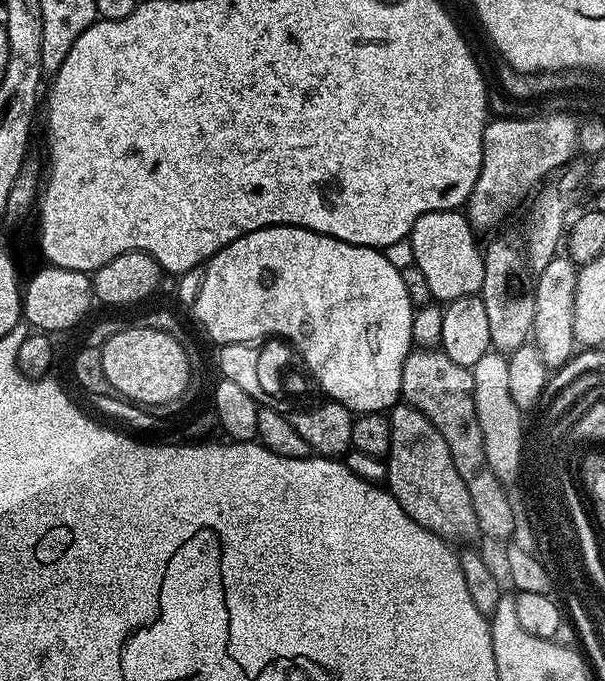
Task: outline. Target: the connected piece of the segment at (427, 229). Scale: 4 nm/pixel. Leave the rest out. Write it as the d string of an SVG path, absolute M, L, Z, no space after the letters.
M460 210L422 214L414 222L406 244L412 247L411 263L422 270L433 301L447 302L479 293L484 281L484 253L481 245L476 245L475 234L472 221Z

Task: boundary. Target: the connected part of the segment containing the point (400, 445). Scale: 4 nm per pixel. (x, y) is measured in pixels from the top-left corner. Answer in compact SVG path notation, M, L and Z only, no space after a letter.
M401 402L387 413L390 422L390 450L386 457L388 466L387 491L418 522L418 526L426 526L434 534L445 538L452 536L477 535L476 515L474 514L474 502L470 502L470 490L466 490L466 482L462 482L462 474L454 466L454 458L450 458L450 446L446 446L446 438L434 430L434 422L426 418L407 402Z

